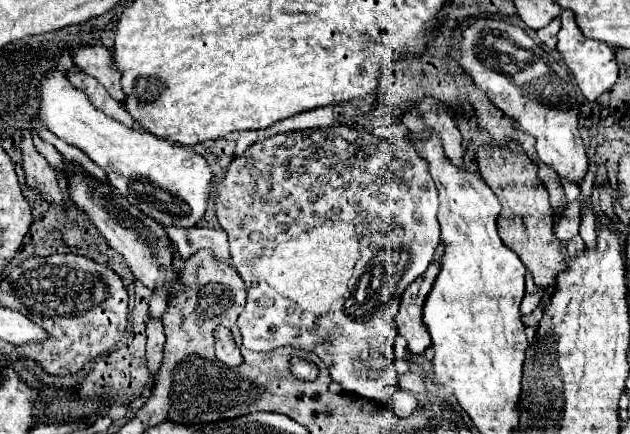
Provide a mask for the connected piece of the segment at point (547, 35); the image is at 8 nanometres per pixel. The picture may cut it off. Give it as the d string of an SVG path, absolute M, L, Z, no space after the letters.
M555 18L555 20L551 20L545 28L537 30L539 40L541 40L549 50L555 50L555 46L557 46L557 32L559 32L559 28L561 28L561 22L559 22L559 18Z

